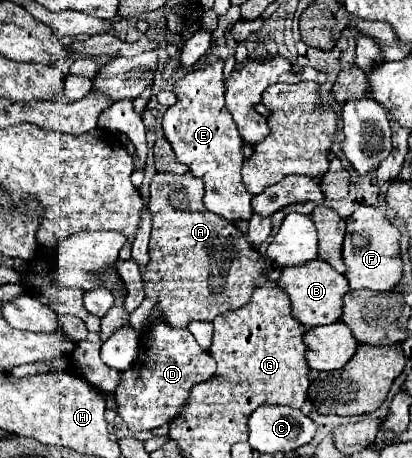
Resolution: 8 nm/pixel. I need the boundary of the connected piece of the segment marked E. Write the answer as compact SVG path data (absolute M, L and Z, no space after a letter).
M216 62L204 70L196 70L178 78L174 84L174 94L178 100L166 110L162 126L178 162L186 164L190 172L204 182L204 206L232 222L240 218L248 220L252 216L252 194L246 192L240 176L240 166L244 160L242 138L238 136L236 124L224 106L222 66L224 62Z

